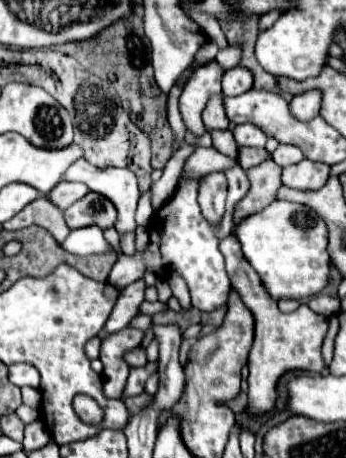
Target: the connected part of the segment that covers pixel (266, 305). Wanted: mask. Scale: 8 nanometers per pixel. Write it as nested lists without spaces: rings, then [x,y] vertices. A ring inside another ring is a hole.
[[[228,235],[220,241],[220,251],[226,259],[226,271],[232,283],[232,289],[238,291],[242,303],[252,311],[256,329],[254,329],[254,345],[250,349],[248,357],[248,367],[250,367],[250,377],[248,377],[248,411],[250,413],[262,413],[270,411],[276,401],[276,383],[278,379],[292,369],[300,371],[314,371],[320,373],[324,369],[322,361],[322,341],[328,331],[328,317],[314,313],[308,305],[300,305],[292,313],[282,313],[276,305],[274,299],[268,297],[268,293],[262,287],[262,281],[258,273],[250,267],[246,261],[240,243],[234,235]]]

